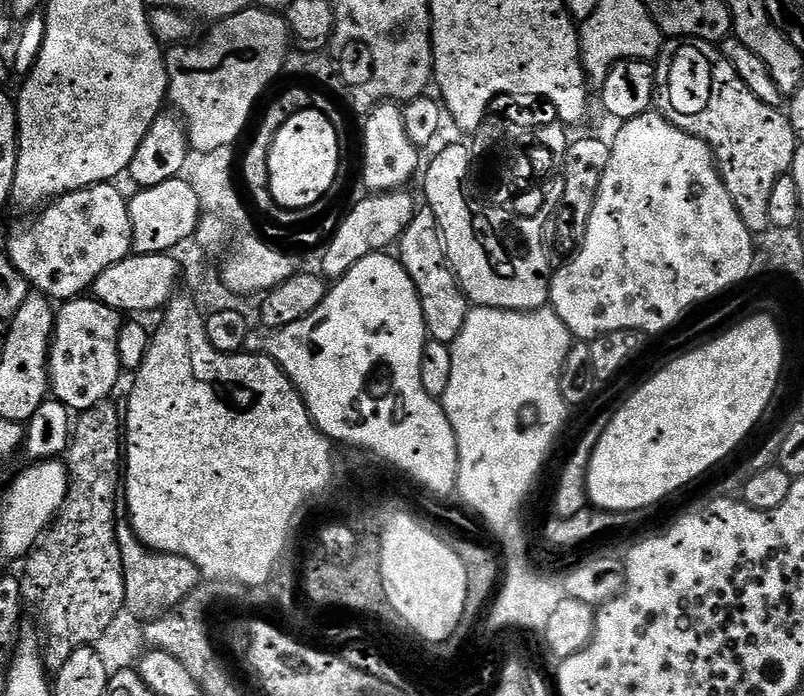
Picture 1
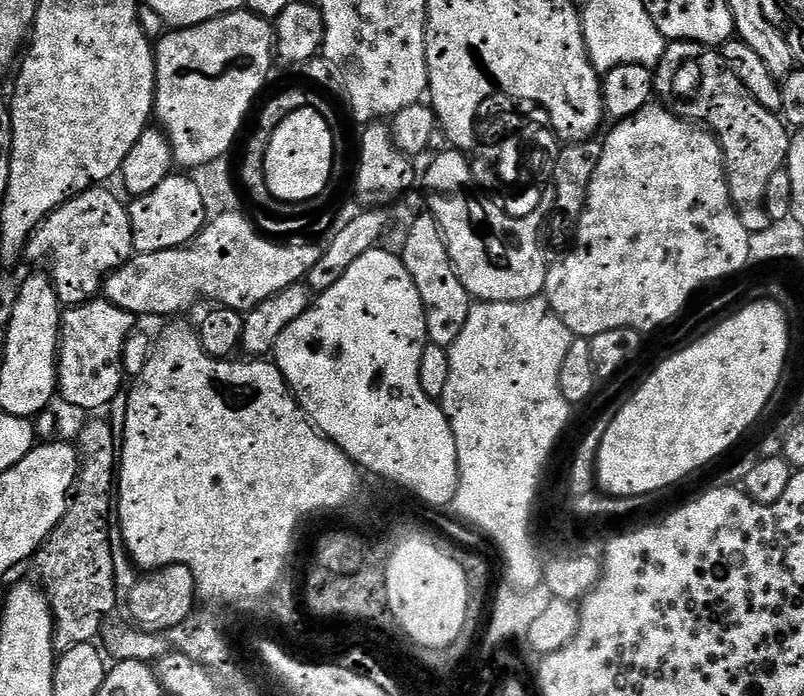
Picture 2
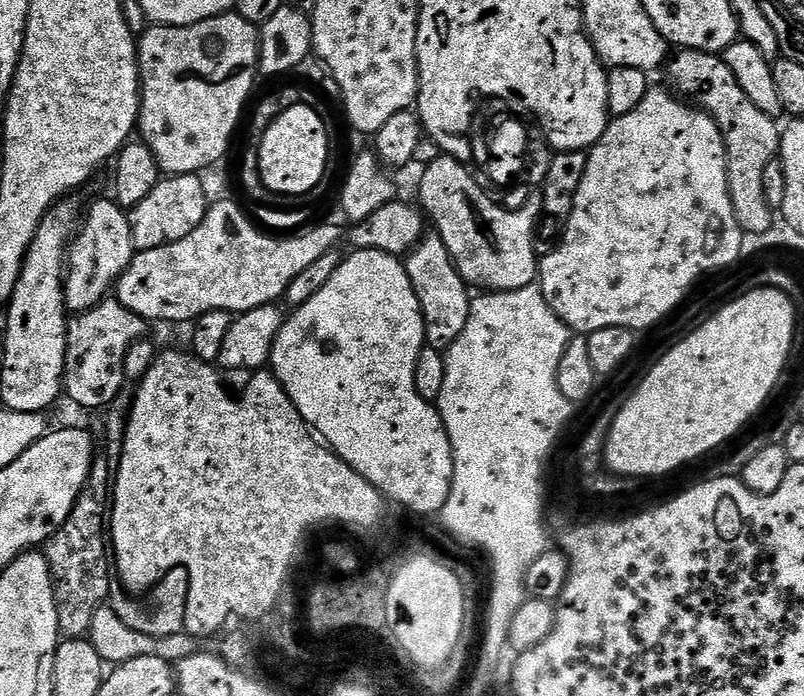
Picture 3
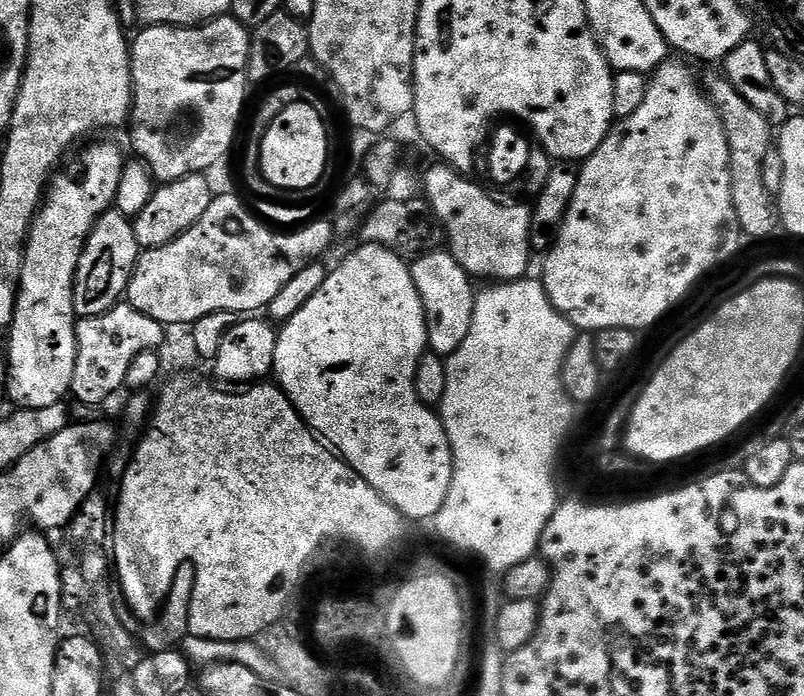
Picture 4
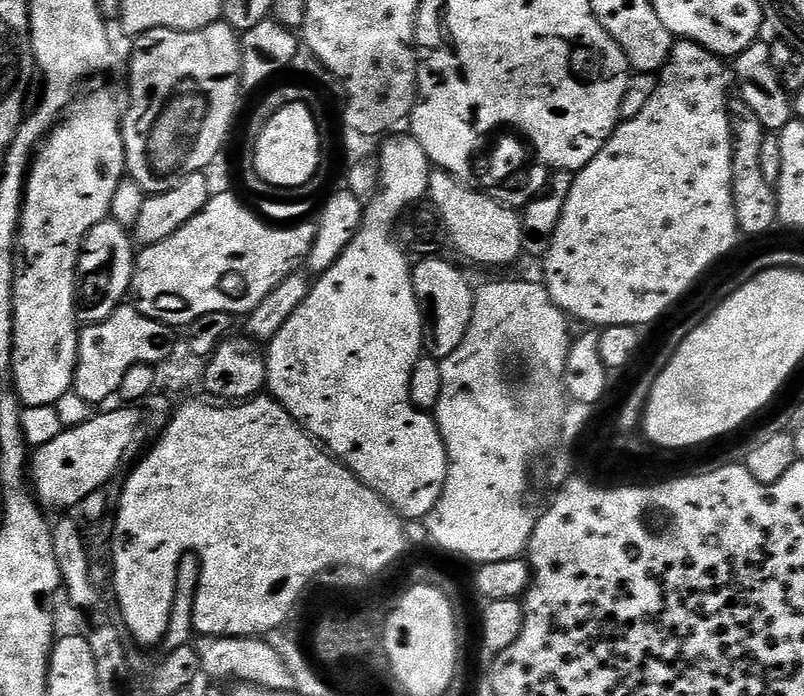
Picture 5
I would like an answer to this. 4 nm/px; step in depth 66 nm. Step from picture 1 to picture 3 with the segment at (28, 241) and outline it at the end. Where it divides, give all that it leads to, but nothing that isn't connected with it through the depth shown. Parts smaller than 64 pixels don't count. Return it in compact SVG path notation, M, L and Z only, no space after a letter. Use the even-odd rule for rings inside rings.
M115 199L98 201L86 212L66 253L64 302L67 311L72 314L89 312L94 310L94 306L109 299L121 274L130 266L135 252L128 212Z

